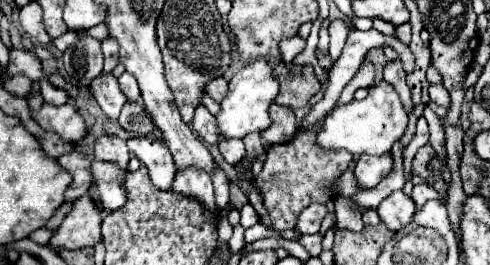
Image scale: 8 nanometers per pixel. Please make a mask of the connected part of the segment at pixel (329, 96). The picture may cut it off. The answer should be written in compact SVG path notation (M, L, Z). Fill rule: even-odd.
M370 29L370 31L350 31L350 35L348 35L348 41L346 41L346 47L344 47L344 51L342 51L342 55L340 55L340 59L334 63L334 67L330 69L330 85L328 85L328 89L324 91L324 97L322 97L322 101L318 101L316 105L312 105L310 107L310 111L306 113L306 117L302 119L302 123L300 123L300 127L298 127L298 131L306 131L306 129L310 129L310 127L314 127L334 105L336 105L336 101L338 101L338 97L340 97L340 93L342 93L342 89L346 87L346 83L352 79L355 74L358 72L367 52L374 47L386 47L386 45L390 45L394 51L398 51L398 55L400 55L400 59L402 59L402 65L404 65L404 71L406 73L410 73L412 69L414 69L414 55L412 55L412 51L408 49L408 45L404 45L404 43L400 43L396 37L390 37L390 35L384 35L384 33L380 33L380 31L376 31L376 29Z

